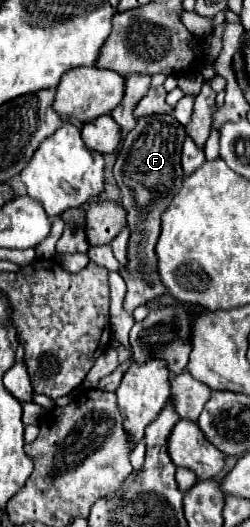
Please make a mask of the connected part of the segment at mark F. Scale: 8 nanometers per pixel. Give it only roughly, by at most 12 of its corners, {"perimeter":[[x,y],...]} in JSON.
{"perimeter":[[144,115],[114,165],[128,211],[124,311],[166,293],[154,247],[186,131]]}

